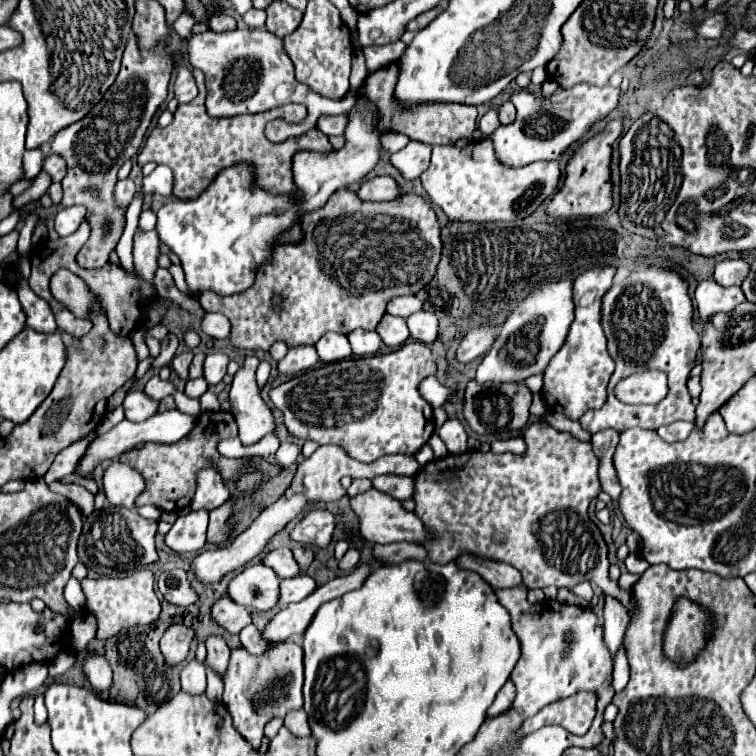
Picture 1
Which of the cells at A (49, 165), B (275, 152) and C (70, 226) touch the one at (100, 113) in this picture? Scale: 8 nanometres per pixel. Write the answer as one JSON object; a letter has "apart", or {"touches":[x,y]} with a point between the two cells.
{"A":{"touches":[64,163]},"B":{"touches":[139,149]},"C":{"touches":[80,205]}}

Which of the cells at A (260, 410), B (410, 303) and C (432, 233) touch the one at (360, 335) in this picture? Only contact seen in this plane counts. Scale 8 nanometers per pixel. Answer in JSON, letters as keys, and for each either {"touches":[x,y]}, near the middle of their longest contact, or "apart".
{"A":"apart","B":"apart","C":{"touches":[361,328]}}

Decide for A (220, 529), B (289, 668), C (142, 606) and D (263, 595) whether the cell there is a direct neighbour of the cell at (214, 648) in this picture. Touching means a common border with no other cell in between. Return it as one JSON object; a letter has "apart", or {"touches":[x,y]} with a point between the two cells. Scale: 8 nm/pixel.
{"A":"apart","B":{"touches":[227,663]},"C":"apart","D":"apart"}

